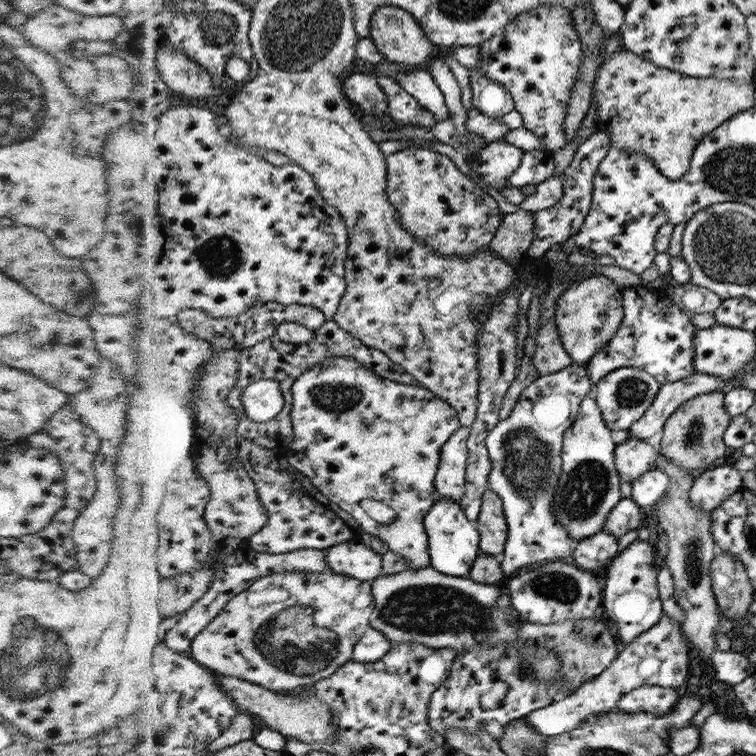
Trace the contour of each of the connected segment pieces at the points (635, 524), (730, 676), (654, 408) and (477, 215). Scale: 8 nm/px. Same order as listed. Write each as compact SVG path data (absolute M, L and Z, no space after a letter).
M625 498L619 502L608 516L607 526L602 532L610 533L620 539L630 531L636 531L641 525L642 512L637 502L631 498Z
M736 649L729 652L714 650L712 662L716 670L716 677L723 683L730 684L731 687L748 677L749 658Z
M694 373L682 380L663 384L655 396L651 408L630 428L627 428L627 436L638 440L648 440L662 432L665 422L672 416L672 413L683 403L702 393L714 391L726 391L735 382L729 382L721 376Z
M410 145L387 156L387 161L391 174L388 176L387 193L391 197L392 204L398 209L399 220L406 225L408 231L414 233L415 240L435 249L435 252L442 256L446 254L461 258L469 258L489 246L504 214L500 211L496 200L480 189L468 176L462 174L447 155L426 147Z

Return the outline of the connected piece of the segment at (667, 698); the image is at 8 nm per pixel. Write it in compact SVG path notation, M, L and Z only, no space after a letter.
M643 686L625 694L618 702L617 710L624 713L648 712L653 715L666 715L678 703L681 689L663 686Z

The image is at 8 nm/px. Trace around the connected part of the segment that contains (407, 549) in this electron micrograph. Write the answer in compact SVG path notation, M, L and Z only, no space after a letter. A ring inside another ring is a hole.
M337 356L332 357L326 362L322 362L320 366L312 367L310 371L304 372L300 379L294 383L293 392L295 395L295 403L292 418L295 421L296 447L288 451L289 461L291 465L298 471L309 476L314 484L328 497L335 501L344 510L350 512L356 517L359 524L364 528L364 531L370 535L377 536L384 541L389 549L399 554L402 558L410 563L408 569L420 571L423 568L431 566L430 540L427 536L426 526L423 521L426 519L428 512L431 511L432 505L436 499L435 476L439 472L439 462L442 458L443 444L454 435L461 427L461 421L455 408L452 408L448 401L436 396L431 390L422 386L414 386L408 384L400 384L396 381L390 381L377 372L374 372L370 367L367 367L363 362L360 362L356 357ZM364 500L378 500L386 506L390 506L396 512L396 518L390 522L378 522L366 508L364 508Z

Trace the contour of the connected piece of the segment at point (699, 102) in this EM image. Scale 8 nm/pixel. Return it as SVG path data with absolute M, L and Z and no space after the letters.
M622 49L601 58L591 91L590 106L596 108L598 130L610 135L612 147L649 156L663 176L676 181L687 175L691 156L702 138L728 119L755 106L755 87L752 84L740 84L736 80L690 77L671 69L659 68L651 61Z

